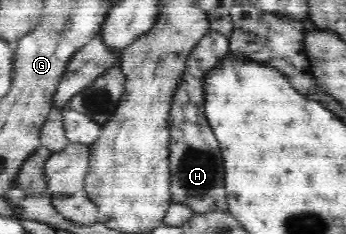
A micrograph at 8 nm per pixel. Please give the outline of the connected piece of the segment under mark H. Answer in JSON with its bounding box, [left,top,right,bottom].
[168,31,228,214]

